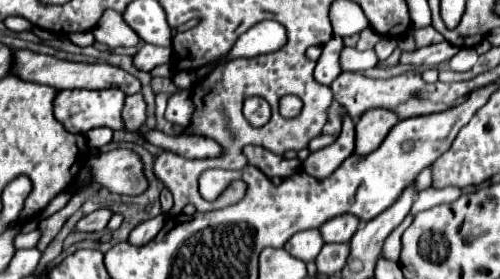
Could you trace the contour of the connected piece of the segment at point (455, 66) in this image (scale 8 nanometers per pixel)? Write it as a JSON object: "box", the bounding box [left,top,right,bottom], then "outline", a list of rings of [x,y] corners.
{"box":[449,49,477,71],"outline":[[[461,49],[455,57],[449,59],[449,69],[451,71],[467,71],[467,69],[473,69],[475,61],[477,61],[475,49]]]}

